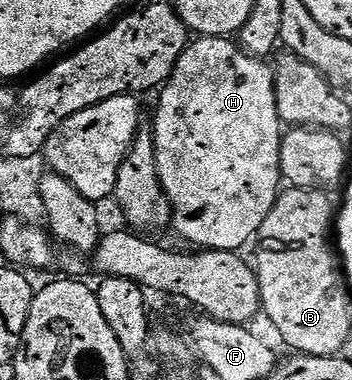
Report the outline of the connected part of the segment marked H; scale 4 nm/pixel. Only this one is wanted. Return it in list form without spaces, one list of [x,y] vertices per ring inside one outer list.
[[[199,37],[188,42],[186,49],[181,53],[177,65],[173,69],[171,78],[163,84],[159,95],[159,108],[155,111],[155,127],[153,138],[155,140],[155,156],[157,157],[157,173],[167,194],[167,201],[171,205],[170,222],[175,223],[175,231],[183,239],[195,243],[196,248],[208,251],[233,251],[238,252],[247,242],[258,236],[265,217],[273,209],[281,194],[281,172],[279,170],[279,144],[281,142],[281,124],[277,113],[275,100],[275,72],[267,67],[262,58],[249,55],[238,42],[227,37]]]

